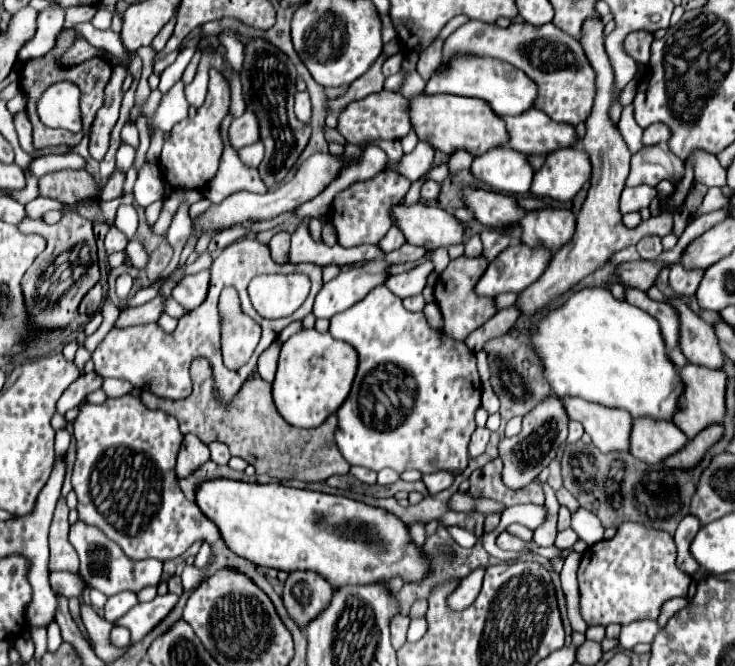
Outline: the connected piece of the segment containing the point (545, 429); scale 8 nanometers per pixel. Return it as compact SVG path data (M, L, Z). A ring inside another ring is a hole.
M550 395L546 401L536 405L530 413L524 415L522 419L522 431L514 437L502 437L498 443L498 457L502 459L502 483L508 489L520 491L528 487L532 481L538 479L540 471L554 461L558 447L566 441L568 437L568 417L562 409L560 399Z

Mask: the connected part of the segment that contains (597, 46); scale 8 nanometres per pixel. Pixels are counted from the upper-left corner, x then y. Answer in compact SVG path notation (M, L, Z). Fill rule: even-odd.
M590 19L584 25L584 35L580 39L586 57L590 57L590 63L594 65L596 71L596 99L594 99L594 107L592 113L586 121L586 137L582 141L584 151L588 151L590 159L592 159L592 179L590 179L590 191L588 197L578 213L576 219L576 231L572 235L572 239L554 253L548 269L544 271L544 275L532 283L526 291L522 291L522 295L518 297L520 303L520 311L522 313L536 313L540 311L546 303L550 303L552 299L560 297L562 293L566 293L568 289L572 289L574 285L578 285L586 275L594 273L598 267L602 267L610 255L614 255L616 251L628 247L628 245L636 245L642 237L646 235L658 235L664 237L668 233L672 233L672 213L664 211L660 215L654 217L654 221L642 221L636 229L628 229L622 223L622 215L618 213L618 197L624 189L628 171L630 171L630 157L632 153L626 149L626 143L622 141L622 135L618 133L618 129L614 127L614 123L608 117L608 109L612 103L612 89L614 89L614 79L612 79L612 69L604 51L604 23L598 19Z

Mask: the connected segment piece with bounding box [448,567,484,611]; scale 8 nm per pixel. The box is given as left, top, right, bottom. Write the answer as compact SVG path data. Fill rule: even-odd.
M482 567L474 569L468 577L464 577L464 579L460 581L458 589L450 595L448 605L450 605L454 611L462 611L462 609L466 609L468 605L472 605L474 599L478 597L478 593L480 593L482 577L484 577L484 569L482 569Z

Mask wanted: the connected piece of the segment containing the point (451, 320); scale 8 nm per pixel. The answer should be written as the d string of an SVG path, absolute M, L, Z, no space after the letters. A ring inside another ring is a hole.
M460 255L458 259L450 261L450 265L438 277L438 281L436 281L436 303L438 303L438 307L442 311L442 317L444 317L442 331L448 337L464 341L472 331L482 327L488 319L492 319L498 313L496 303L494 303L492 297L480 297L474 291L476 283L480 281L480 277L484 275L486 269L488 269L488 259L486 257L480 255L480 257L472 259L472 257Z

